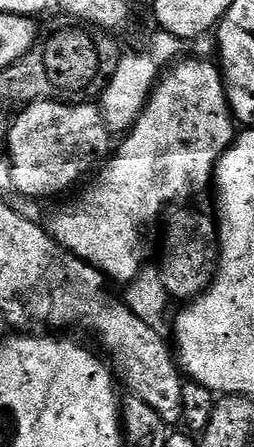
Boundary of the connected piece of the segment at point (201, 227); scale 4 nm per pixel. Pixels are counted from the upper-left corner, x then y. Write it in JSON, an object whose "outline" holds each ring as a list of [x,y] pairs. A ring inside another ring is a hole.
{"outline":[[[177,208],[169,218],[169,239],[165,242],[165,255],[161,258],[159,269],[161,279],[167,288],[170,299],[188,303],[200,294],[213,281],[215,273],[215,243],[217,240],[217,227],[212,217],[197,222],[197,218],[189,210]]]}

